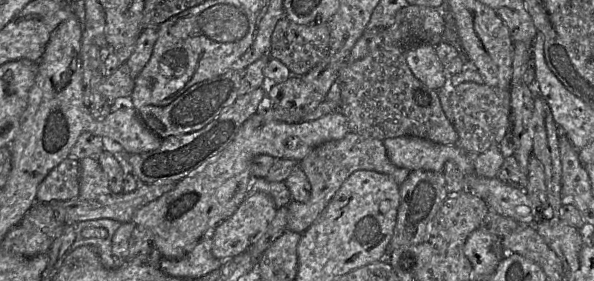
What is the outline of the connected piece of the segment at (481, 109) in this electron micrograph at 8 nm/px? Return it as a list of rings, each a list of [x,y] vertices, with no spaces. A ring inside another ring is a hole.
[[[465,82],[451,91],[450,104],[453,112],[453,125],[458,133],[458,146],[467,152],[483,153],[491,147],[499,147],[510,132],[511,97],[509,89],[499,89],[486,84]]]

